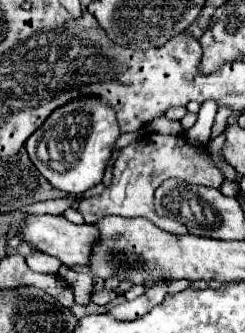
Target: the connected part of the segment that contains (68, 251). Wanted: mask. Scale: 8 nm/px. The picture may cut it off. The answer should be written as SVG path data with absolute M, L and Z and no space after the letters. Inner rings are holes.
M28 216L24 218L24 224L18 236L26 240L32 248L60 258L62 264L66 266L72 266L72 264L86 266L90 264L90 248L94 248L94 240L98 240L98 228L88 224L82 224L82 226L72 224L64 216Z

